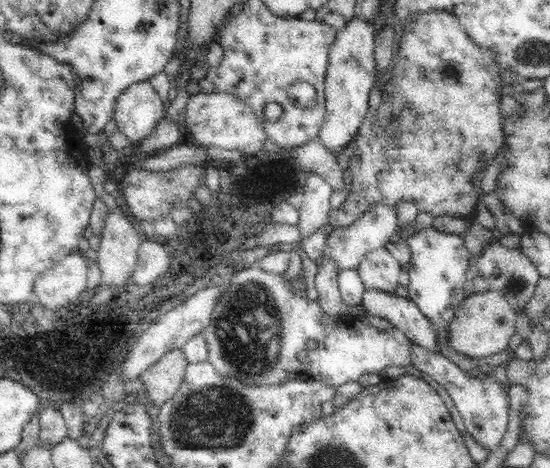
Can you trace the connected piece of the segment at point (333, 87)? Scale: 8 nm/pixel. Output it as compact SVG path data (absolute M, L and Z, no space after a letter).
M354 17L336 33L330 47L324 91L326 113L318 135L330 153L346 149L346 145L355 139L369 111L368 95L377 76L374 55L377 31L374 23Z

